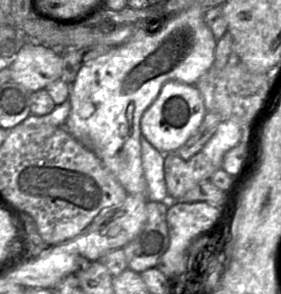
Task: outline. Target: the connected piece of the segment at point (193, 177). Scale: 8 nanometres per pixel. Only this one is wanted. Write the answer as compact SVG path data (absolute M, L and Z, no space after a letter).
M199 151L189 159L164 154L163 170L169 200L175 201L201 181L210 180L216 169L208 157Z

